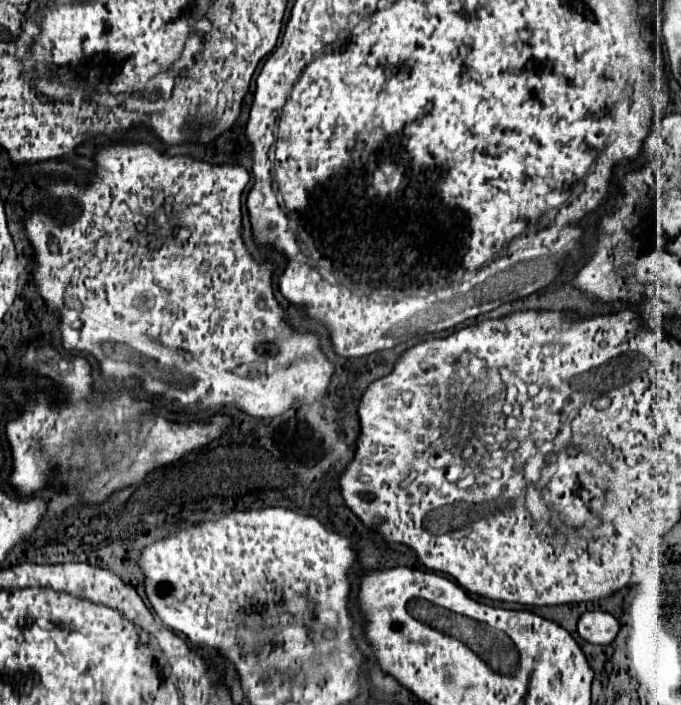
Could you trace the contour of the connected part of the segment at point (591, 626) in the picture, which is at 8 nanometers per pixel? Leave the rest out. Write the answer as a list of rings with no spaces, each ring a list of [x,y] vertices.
[[[602,610],[584,612],[578,620],[578,634],[590,644],[610,644],[618,634],[618,620]]]

